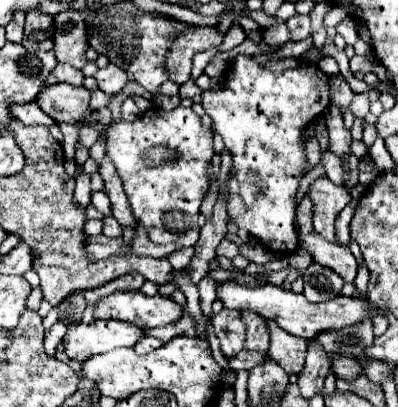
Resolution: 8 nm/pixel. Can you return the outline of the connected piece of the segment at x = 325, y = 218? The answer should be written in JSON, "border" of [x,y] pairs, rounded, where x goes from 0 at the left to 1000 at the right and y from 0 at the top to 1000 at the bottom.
{"border":[[[812,430],[776,459],[771,474],[791,499],[791,514],[786,514],[786,558],[791,558],[791,568],[812,587],[822,587],[832,597],[847,597],[842,538],[857,523],[857,514],[882,494],[877,469],[857,455],[832,450],[822,440],[822,430]]]}

